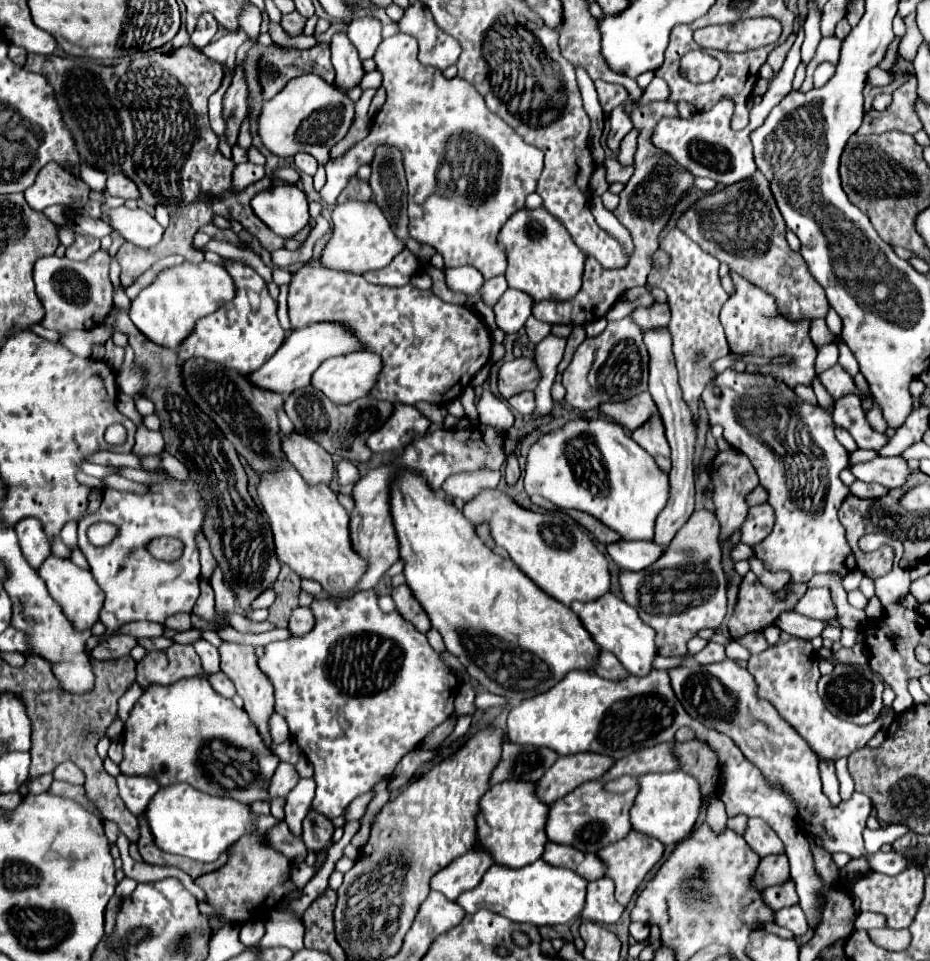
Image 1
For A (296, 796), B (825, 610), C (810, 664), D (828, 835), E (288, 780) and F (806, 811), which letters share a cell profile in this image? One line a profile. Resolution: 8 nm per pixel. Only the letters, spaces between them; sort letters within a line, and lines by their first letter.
A
B
C
D F
E

